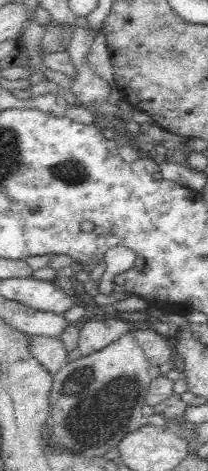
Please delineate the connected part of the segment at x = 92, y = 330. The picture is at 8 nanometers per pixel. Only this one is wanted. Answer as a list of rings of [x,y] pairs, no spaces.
[[[107,319],[107,321],[87,321],[81,325],[79,331],[79,351],[81,355],[91,355],[95,351],[101,351],[103,347],[109,347],[111,343],[115,343],[115,339],[121,339],[123,335],[129,333],[133,323],[125,323],[125,321],[115,321],[115,319]]]

